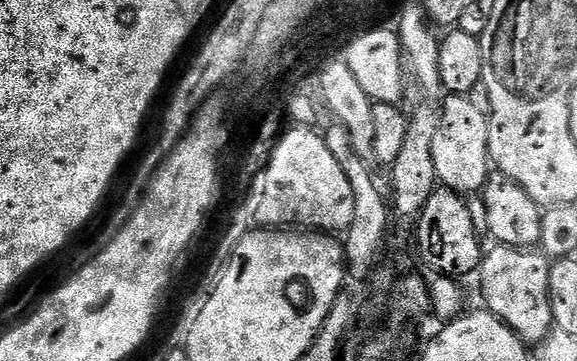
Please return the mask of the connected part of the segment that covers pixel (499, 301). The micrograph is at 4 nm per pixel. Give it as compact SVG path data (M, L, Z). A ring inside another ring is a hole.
M493 245L490 251L488 248L484 252L481 261L479 276L481 275L481 295L485 298L485 303L483 303L484 310L490 311L495 317L499 317L499 321L503 321L508 325L526 345L538 345L544 342L549 332L555 327L553 306L549 296L550 266L550 260L536 250L502 247L500 245Z

